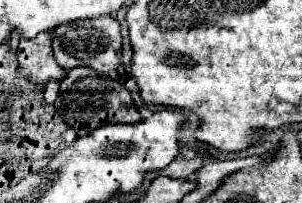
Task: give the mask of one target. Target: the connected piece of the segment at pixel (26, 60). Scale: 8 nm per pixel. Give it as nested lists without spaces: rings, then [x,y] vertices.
[[[47,30],[47,34],[39,34],[39,38],[19,40],[19,72],[25,74],[31,82],[63,78],[65,70],[55,62],[51,50],[51,30]]]

